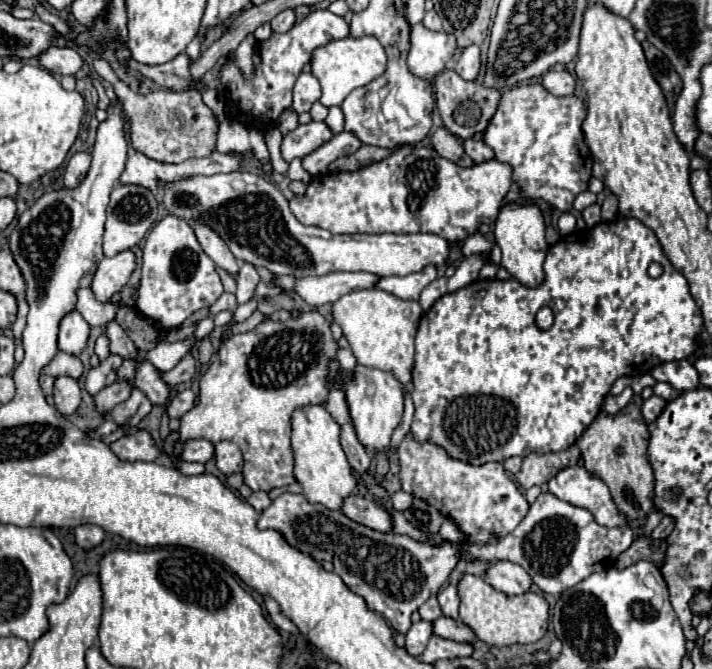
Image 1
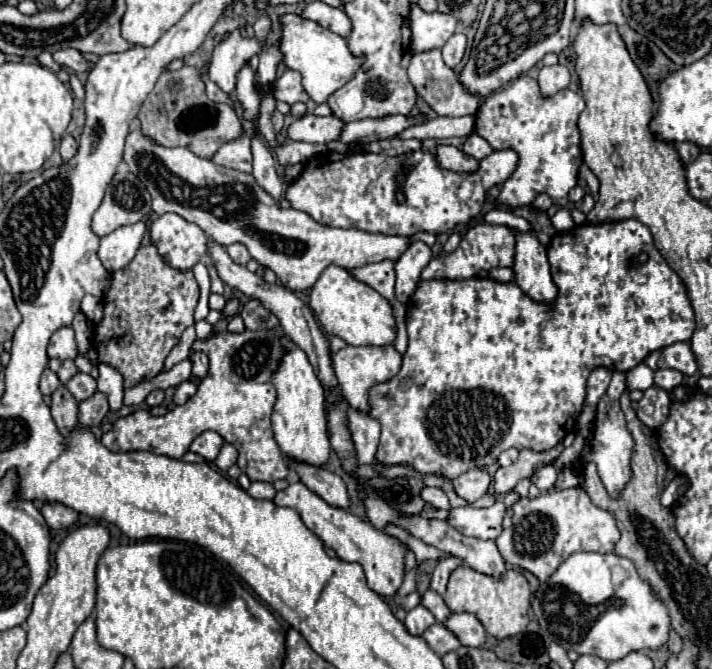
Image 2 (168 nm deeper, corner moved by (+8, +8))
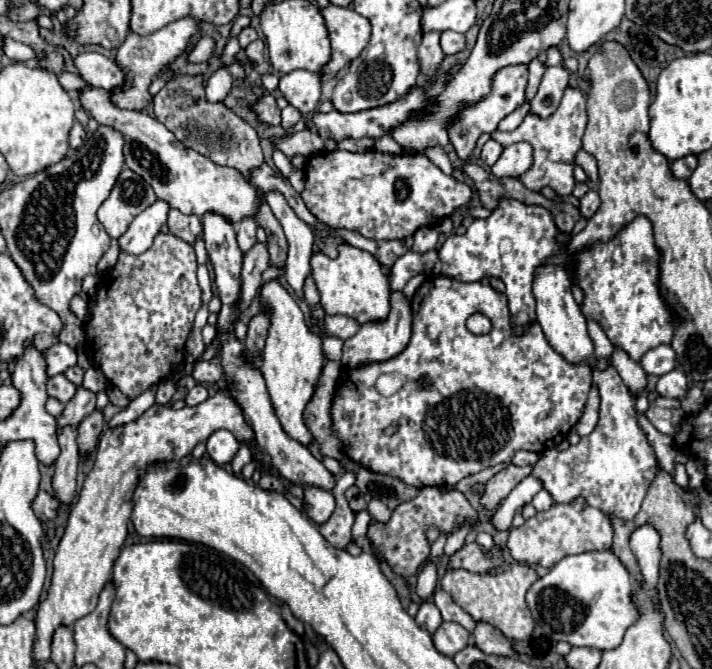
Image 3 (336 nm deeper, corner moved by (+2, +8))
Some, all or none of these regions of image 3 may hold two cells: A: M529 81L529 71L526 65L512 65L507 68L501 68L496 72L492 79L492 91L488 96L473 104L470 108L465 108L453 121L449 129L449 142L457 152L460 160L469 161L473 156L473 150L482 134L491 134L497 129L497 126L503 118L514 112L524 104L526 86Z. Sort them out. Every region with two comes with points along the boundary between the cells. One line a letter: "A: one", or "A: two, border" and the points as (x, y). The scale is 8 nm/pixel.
A: one

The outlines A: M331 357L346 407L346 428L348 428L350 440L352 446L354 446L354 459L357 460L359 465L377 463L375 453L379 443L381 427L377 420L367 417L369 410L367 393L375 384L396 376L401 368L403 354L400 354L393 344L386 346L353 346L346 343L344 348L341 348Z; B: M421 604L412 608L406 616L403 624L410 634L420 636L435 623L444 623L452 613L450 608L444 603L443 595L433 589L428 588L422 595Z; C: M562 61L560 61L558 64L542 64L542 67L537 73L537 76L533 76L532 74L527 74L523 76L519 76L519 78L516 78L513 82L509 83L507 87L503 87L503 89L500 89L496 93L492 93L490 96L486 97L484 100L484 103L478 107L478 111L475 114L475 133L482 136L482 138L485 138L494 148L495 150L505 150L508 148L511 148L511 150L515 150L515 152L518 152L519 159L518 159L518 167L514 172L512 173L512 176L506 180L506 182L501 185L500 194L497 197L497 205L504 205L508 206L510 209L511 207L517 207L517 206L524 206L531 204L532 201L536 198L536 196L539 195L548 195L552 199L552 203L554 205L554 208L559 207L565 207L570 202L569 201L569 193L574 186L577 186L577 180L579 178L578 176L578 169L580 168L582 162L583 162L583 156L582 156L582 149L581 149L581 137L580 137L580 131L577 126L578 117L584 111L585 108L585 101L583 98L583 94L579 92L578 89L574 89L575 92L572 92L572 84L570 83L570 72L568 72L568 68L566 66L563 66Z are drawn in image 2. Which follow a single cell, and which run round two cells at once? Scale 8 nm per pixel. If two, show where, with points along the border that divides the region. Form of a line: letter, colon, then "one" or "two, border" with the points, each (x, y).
A: two, border (344, 401), (346, 400), (356, 409), (366, 413)
B: two, border (421, 602), (432, 614), (436, 622)
C: two, border (536, 77), (538, 90), (546, 97), (560, 89), (569, 87)

